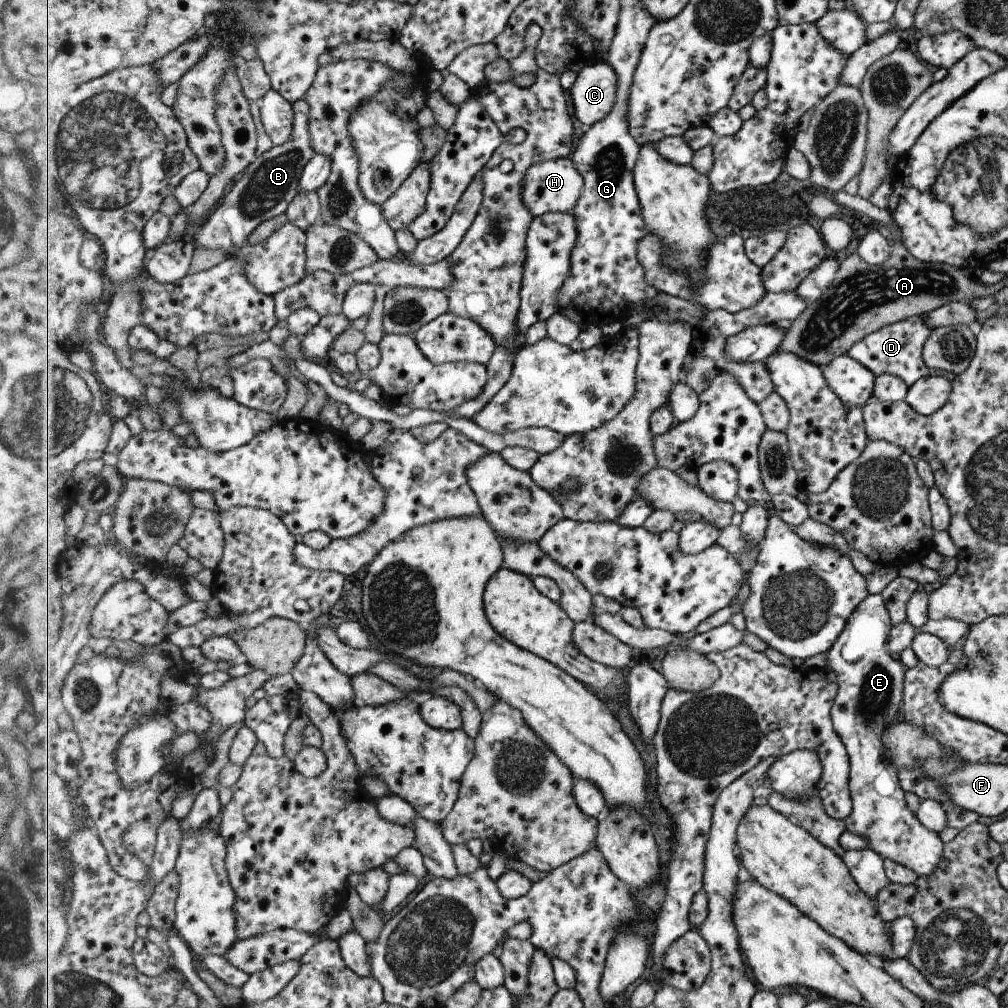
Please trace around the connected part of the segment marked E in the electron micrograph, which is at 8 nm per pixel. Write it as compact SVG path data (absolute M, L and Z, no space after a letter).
M881 593L867 594L826 654L828 668L837 670L836 678L841 678L841 690L836 690L837 702L832 702L832 726L837 726L836 733L845 738L844 746L849 746L848 762L853 762L853 774L848 774L848 790L853 790L852 812L844 822L849 832L860 836L866 847L882 859L903 865L917 876L925 876L938 867L942 843L937 833L927 830L905 805L897 770L889 764L882 746L882 734L900 708L905 669L888 652L891 627Z

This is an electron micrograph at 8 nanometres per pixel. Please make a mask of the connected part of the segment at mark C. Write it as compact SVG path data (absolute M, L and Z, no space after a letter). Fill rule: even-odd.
M607 62L584 66L570 88L574 115L583 124L592 127L607 118L616 104L619 75Z

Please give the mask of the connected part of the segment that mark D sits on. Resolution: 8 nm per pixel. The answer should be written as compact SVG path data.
M920 317L904 318L867 334L848 349L847 355L860 362L861 366L868 367L875 376L885 373L898 376L909 386L929 374L922 359L922 346L930 330Z

